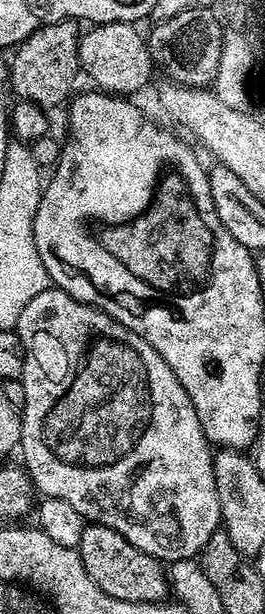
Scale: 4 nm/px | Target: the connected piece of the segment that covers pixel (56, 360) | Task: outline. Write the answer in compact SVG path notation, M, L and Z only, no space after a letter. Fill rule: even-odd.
M65 292L59 296L59 302L63 302L65 312L61 316L61 322L51 326L39 326L39 332L33 338L27 338L25 361L23 362L23 374L21 382L26 394L25 407L20 409L21 414L21 442L19 456L23 461L23 467L33 479L33 487L42 497L59 498L69 502L89 522L106 524L111 530L123 534L127 542L134 544L139 550L154 556L162 562L174 562L176 560L194 559L203 550L207 538L215 534L222 527L221 507L219 506L219 494L215 486L215 474L213 473L213 452L211 445L201 429L199 418L195 414L195 406L191 398L183 390L183 386L175 378L175 374L163 362L163 358L152 348L139 334L135 334L130 328L124 328L118 320L112 320L106 312L93 308L90 304L79 302L75 297L68 296Z

